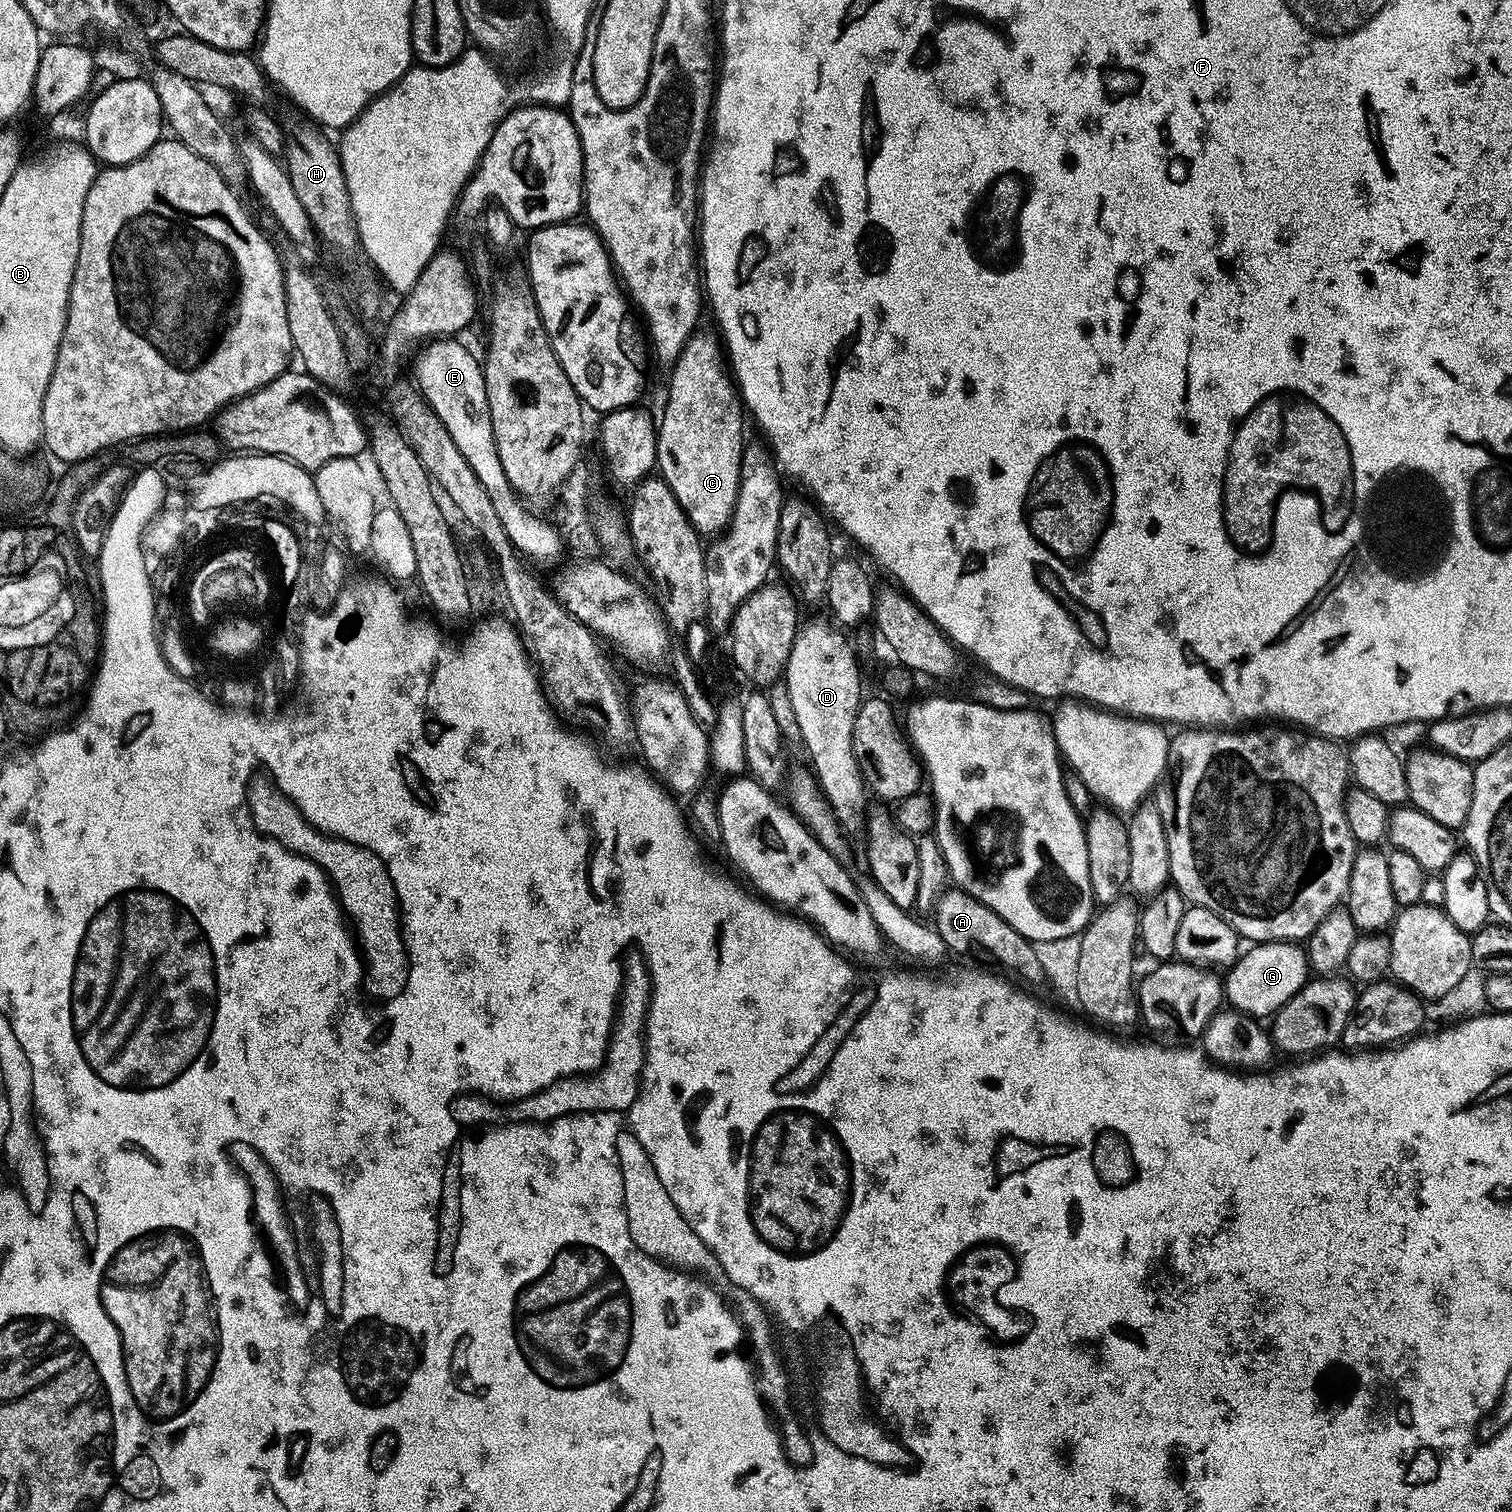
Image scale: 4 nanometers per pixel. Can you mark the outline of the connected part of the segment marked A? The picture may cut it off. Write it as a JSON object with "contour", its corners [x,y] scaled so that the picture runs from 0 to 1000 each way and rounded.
{"contour":[[[633,587],[626,589],[619,597],[618,614],[624,622],[629,630],[638,631],[644,627],[648,627],[667,642],[675,643],[677,647],[683,651],[690,651],[692,644],[686,634],[682,622],[674,618],[667,610],[657,604],[651,598]]]}

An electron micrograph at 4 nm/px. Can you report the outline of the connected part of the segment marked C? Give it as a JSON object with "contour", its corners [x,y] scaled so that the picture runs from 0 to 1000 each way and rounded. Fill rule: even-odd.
{"contour":[[[461,219],[460,222],[455,226],[455,228],[452,230],[452,233],[450,235],[450,239],[444,244],[444,255],[442,257],[442,268],[439,270],[439,278],[437,277],[435,280],[435,288],[437,289],[435,294],[435,312],[440,319],[442,320],[443,324],[445,325],[446,329],[450,333],[451,337],[455,341],[461,352],[466,356],[469,356],[469,354],[474,356],[481,352],[488,335],[489,317],[491,316],[491,308],[492,308],[492,297],[493,296],[493,292],[492,292],[492,275],[493,278],[493,271],[491,265],[489,263],[489,257],[483,245],[483,241],[480,237],[480,231],[476,222],[471,220],[470,222],[470,220],[466,219]]]}

